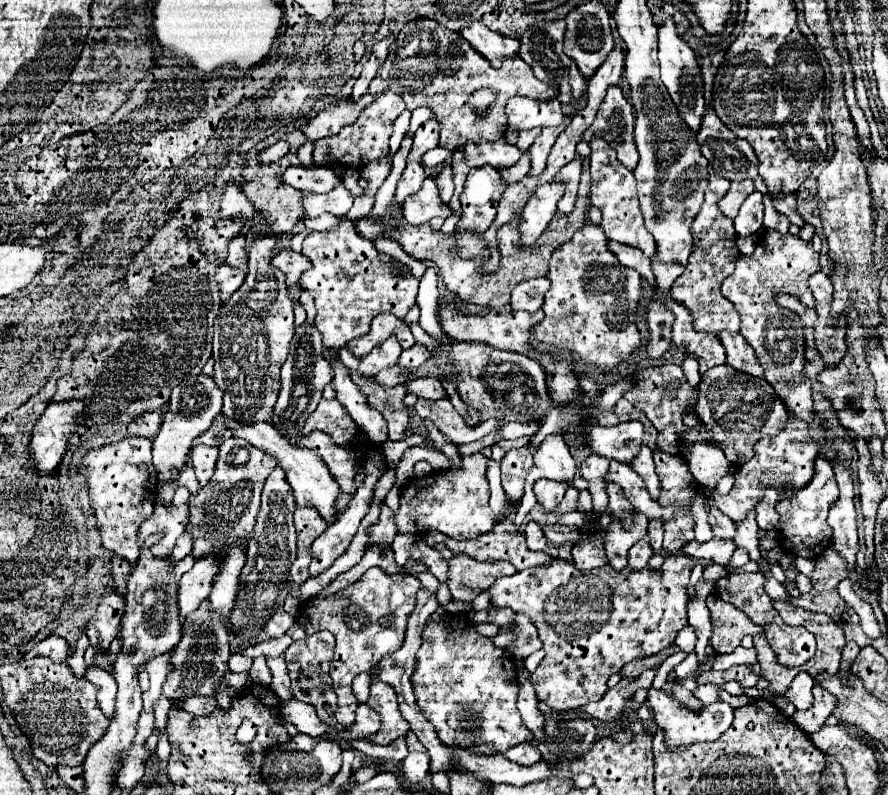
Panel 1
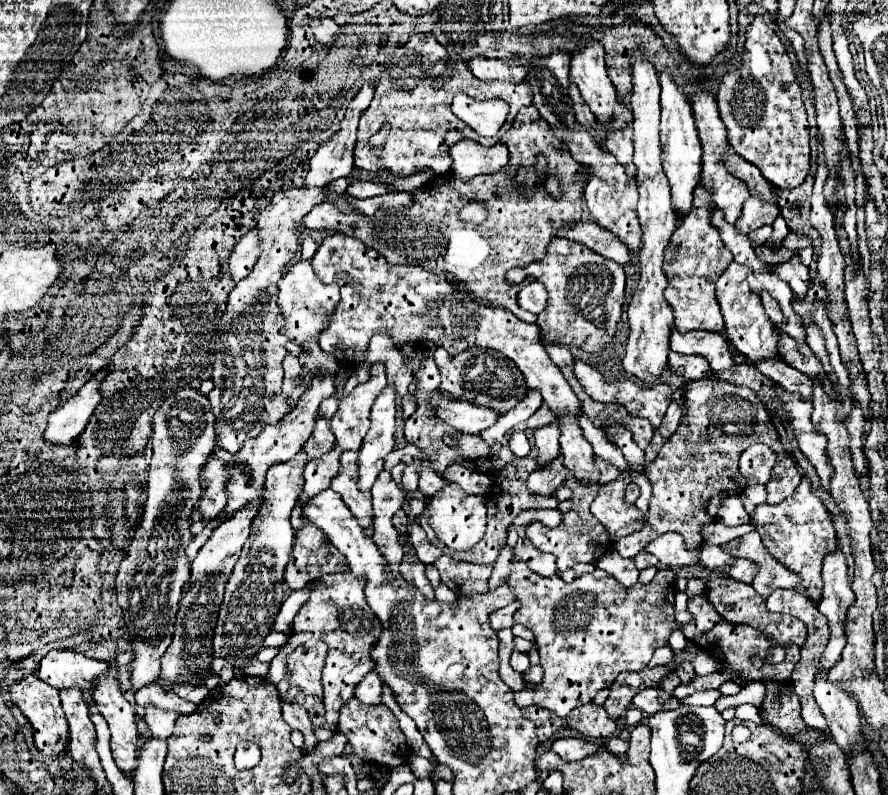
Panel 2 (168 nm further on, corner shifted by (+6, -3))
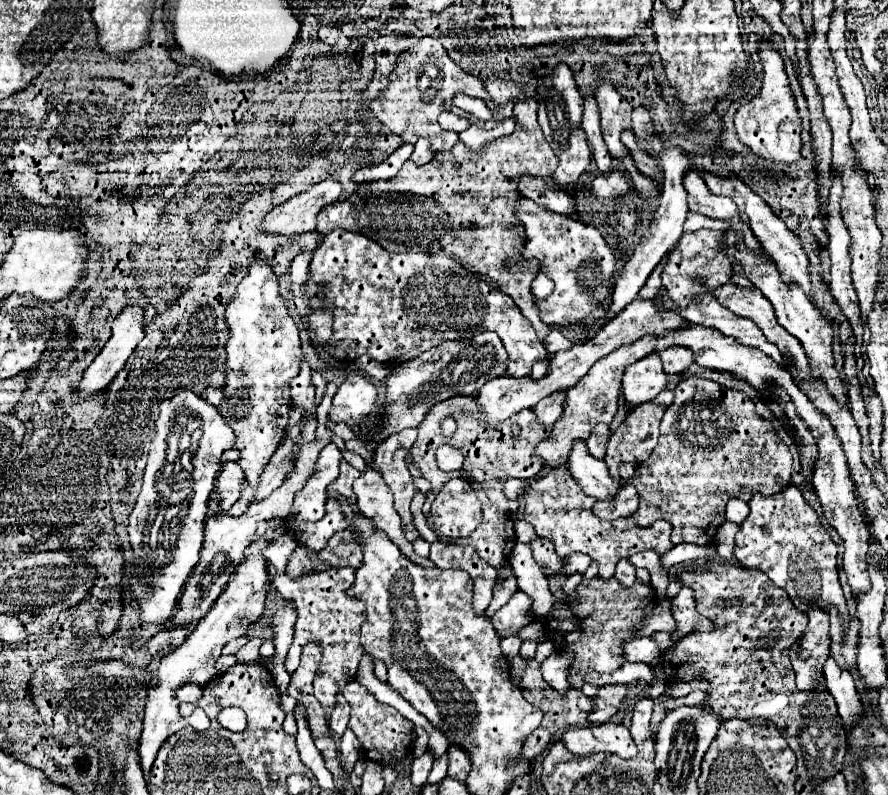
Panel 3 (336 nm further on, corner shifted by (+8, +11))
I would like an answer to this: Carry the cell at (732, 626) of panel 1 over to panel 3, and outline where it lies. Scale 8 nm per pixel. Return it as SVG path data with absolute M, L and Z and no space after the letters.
M681 588L681 592L671 600L671 614L675 618L675 634L671 636L671 642L677 642L679 638L691 632L711 632L713 630L713 622L703 618L695 610L695 596L691 588Z

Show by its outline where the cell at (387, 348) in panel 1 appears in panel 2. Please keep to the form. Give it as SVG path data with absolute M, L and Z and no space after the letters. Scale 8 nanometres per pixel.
M383 362L371 364L371 378L357 386L347 398L339 402L339 410L331 420L331 432L335 434L337 448L359 450L363 436L369 430L369 410L385 388L385 366Z

